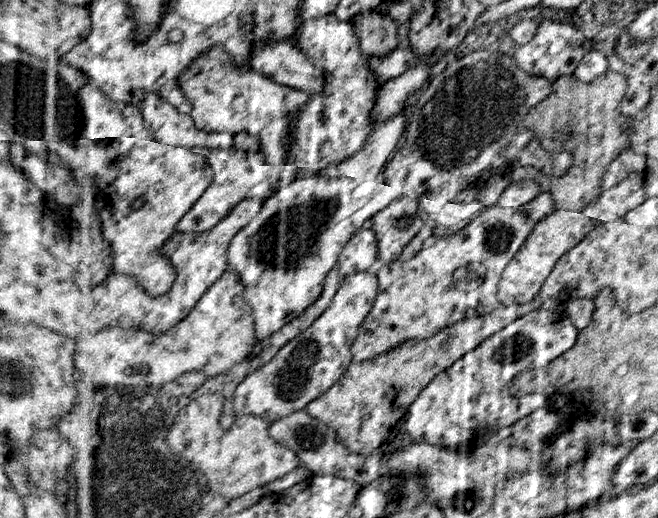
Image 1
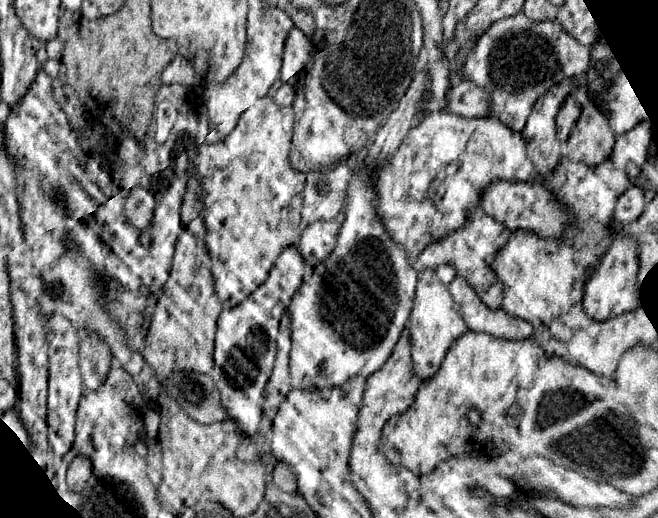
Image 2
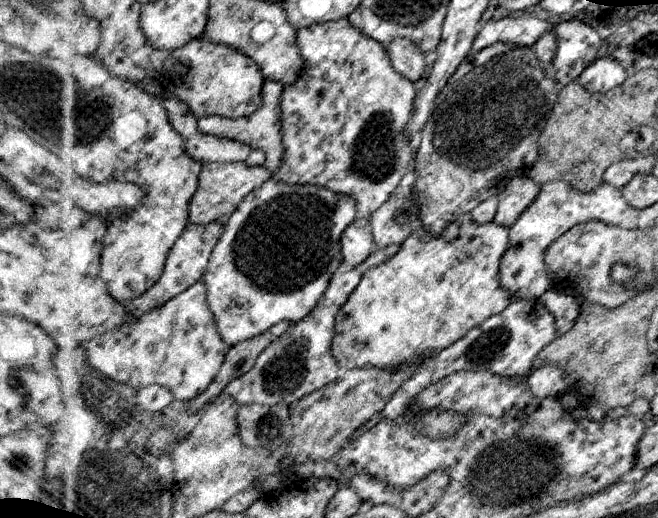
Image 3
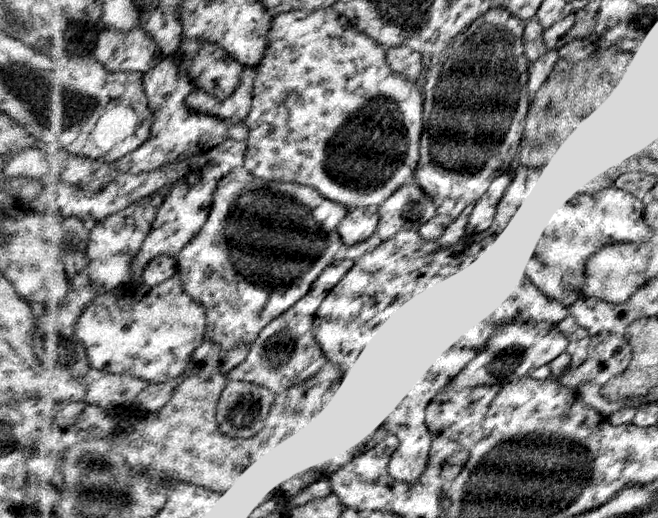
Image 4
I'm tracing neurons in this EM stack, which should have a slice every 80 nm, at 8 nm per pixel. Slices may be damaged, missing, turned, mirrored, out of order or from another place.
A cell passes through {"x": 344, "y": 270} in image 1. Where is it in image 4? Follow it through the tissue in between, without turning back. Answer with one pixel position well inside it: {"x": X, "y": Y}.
{"x": 363, "y": 223}

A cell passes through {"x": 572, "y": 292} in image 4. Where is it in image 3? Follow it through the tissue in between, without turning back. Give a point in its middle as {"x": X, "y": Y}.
{"x": 523, "y": 269}

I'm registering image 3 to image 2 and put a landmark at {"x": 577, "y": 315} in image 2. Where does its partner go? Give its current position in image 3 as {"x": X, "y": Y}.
{"x": 159, "y": 57}

